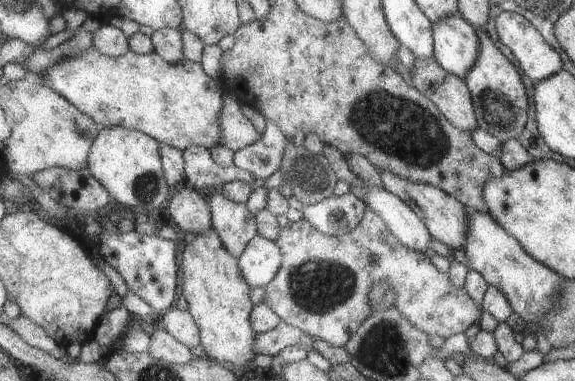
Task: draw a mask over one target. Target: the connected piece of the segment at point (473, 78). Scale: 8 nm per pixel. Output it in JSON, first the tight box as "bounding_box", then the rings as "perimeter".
{"bounding_box":[464,30,528,143],"perimeter":[[[476,30],[479,39],[477,59],[465,73],[464,82],[469,90],[473,115],[479,128],[493,135],[501,143],[516,139],[521,134],[527,120],[528,93],[523,87],[520,73],[489,39],[486,31]]]}

